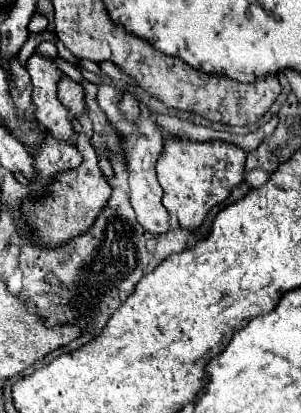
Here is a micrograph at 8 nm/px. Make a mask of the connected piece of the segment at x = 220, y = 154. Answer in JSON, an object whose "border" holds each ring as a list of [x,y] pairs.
{"border":[[[169,136],[155,164],[157,178],[163,188],[163,206],[169,210],[169,214],[177,216],[183,228],[195,230],[205,222],[207,212],[215,204],[223,202],[237,184],[241,184],[245,178],[243,168],[245,152],[235,144],[223,140],[195,142],[189,138]]]}

